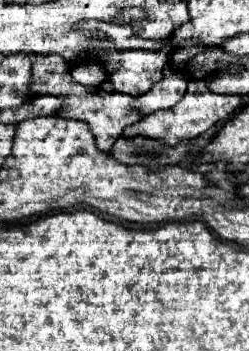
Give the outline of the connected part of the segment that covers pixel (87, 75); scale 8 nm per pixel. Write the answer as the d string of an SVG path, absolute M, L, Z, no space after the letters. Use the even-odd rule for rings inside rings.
M89 61L89 65L87 63L77 65L71 71L71 75L73 81L81 85L101 85L107 79L107 73L101 69L101 65L97 65L97 61Z

